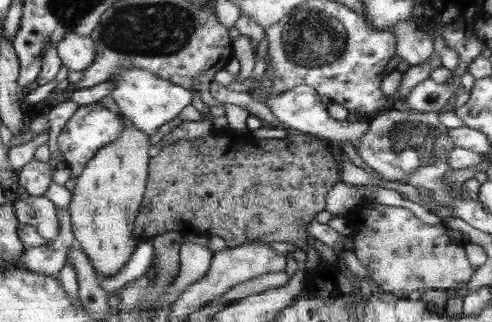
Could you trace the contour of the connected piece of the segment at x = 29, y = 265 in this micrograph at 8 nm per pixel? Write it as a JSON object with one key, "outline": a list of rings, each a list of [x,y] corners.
{"outline":[[[60,207],[57,213],[61,220],[65,222],[65,226],[60,229],[57,239],[43,246],[26,248],[23,255],[20,256],[19,262],[28,271],[43,273],[59,280],[60,272],[67,263],[67,250],[76,242],[76,239],[72,227],[70,227],[69,208]]]}

